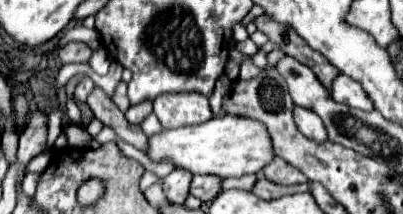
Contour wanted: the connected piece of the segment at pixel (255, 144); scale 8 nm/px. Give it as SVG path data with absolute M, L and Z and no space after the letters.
M232 114L216 116L198 126L164 130L162 134L150 138L148 156L152 160L168 158L178 168L190 170L192 174L214 174L218 178L258 174L276 158L270 134L266 134L266 126L254 122L252 118L234 118Z

